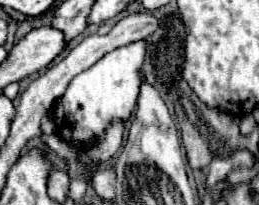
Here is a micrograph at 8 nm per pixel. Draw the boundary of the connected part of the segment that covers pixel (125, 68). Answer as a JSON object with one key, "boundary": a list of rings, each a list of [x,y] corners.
{"boundary":[[[137,40],[127,46],[115,48],[113,52],[105,54],[103,60],[97,60],[91,68],[77,74],[65,94],[61,96],[59,104],[55,106],[55,124],[59,128],[59,136],[65,142],[75,142],[79,146],[89,146],[93,138],[101,138],[105,128],[111,120],[129,120],[141,86],[141,64],[145,60],[147,42]]]}

